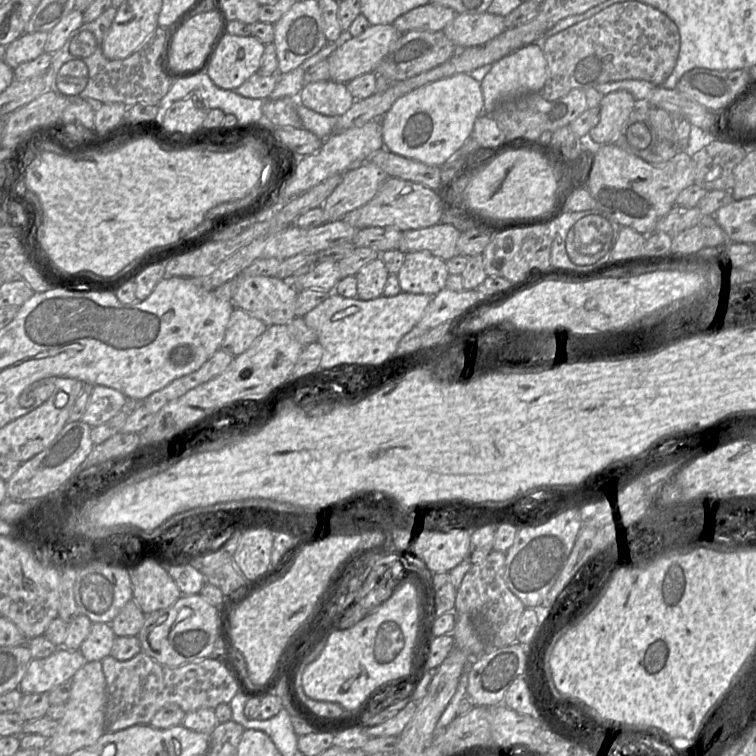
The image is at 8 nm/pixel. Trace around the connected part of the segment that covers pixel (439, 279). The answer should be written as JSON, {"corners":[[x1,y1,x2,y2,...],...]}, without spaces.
{"corners":[[417,251,405,254,397,277,402,292,434,296,445,288,448,275,446,261]]}

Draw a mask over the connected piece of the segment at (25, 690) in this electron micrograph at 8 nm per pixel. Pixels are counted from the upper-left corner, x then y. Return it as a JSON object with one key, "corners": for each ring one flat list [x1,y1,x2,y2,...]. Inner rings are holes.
{"corners":[[58,647,50,656,30,661,19,689,22,694,49,693,57,686,71,681,86,662,79,650]]}

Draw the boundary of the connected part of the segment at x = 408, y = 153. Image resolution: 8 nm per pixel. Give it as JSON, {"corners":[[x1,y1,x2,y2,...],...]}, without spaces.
{"corners":[[458,73,434,81,401,96,381,118,384,148,430,166,442,166,452,159,470,138,475,120,483,112,484,99,480,83,468,73]]}

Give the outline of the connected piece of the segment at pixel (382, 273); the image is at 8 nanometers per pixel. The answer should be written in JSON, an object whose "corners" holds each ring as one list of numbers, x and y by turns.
{"corners":[[380,258,364,265,355,275,357,296,360,300,372,300,383,295,389,272]]}

